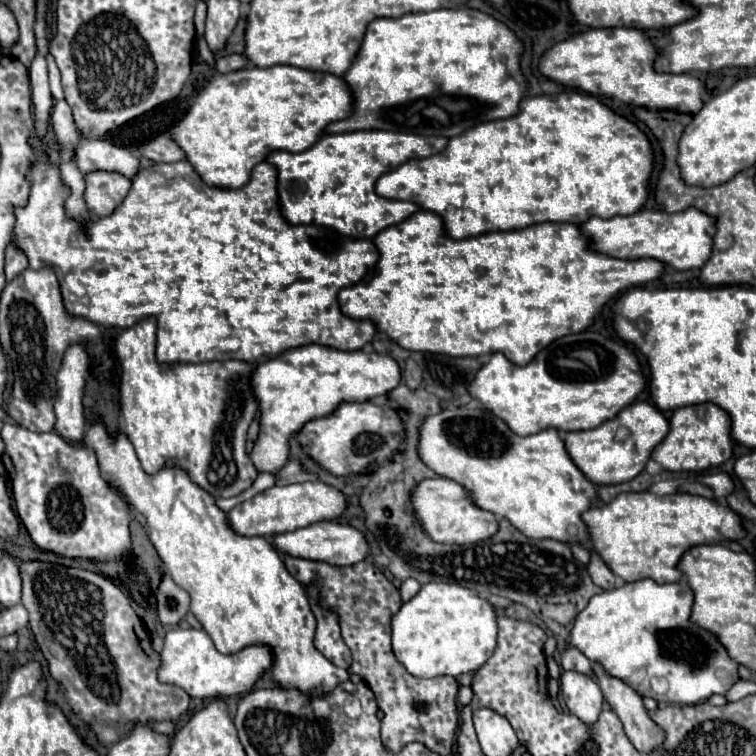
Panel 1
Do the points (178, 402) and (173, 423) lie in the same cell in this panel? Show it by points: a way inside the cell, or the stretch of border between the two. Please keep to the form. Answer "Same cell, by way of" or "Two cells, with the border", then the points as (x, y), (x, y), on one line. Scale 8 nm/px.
Same cell, by way of (180, 413)

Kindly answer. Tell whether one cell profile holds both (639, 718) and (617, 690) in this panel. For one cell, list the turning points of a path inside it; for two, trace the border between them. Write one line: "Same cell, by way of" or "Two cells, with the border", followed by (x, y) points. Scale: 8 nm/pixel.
Same cell, by way of (623, 705)

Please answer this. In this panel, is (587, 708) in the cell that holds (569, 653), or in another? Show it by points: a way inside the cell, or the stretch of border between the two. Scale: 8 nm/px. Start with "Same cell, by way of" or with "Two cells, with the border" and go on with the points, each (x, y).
Two cells, with the border (563, 671), (576, 671), (580, 672), (580, 674), (584, 674), (584, 676), (589, 676), (590, 678), (595, 679)

